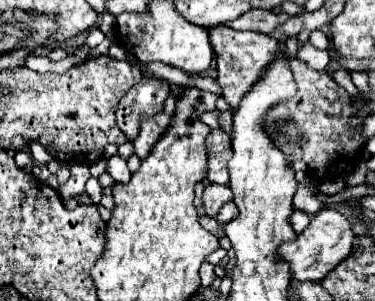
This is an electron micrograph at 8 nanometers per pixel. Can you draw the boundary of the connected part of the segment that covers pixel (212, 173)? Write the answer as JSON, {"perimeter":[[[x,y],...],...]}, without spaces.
{"perimeter":[[[222,129],[210,131],[206,139],[208,149],[208,179],[210,183],[228,185],[228,161],[232,157],[230,137]]]}

